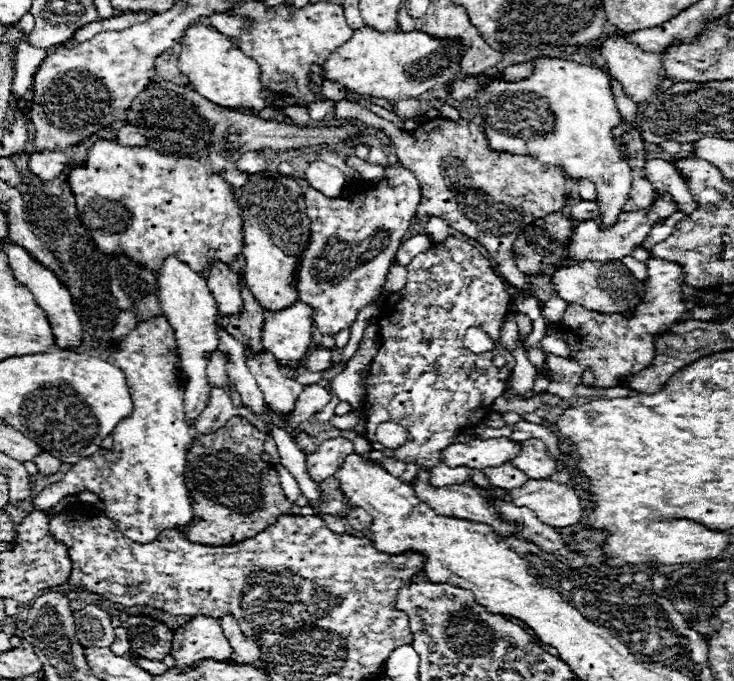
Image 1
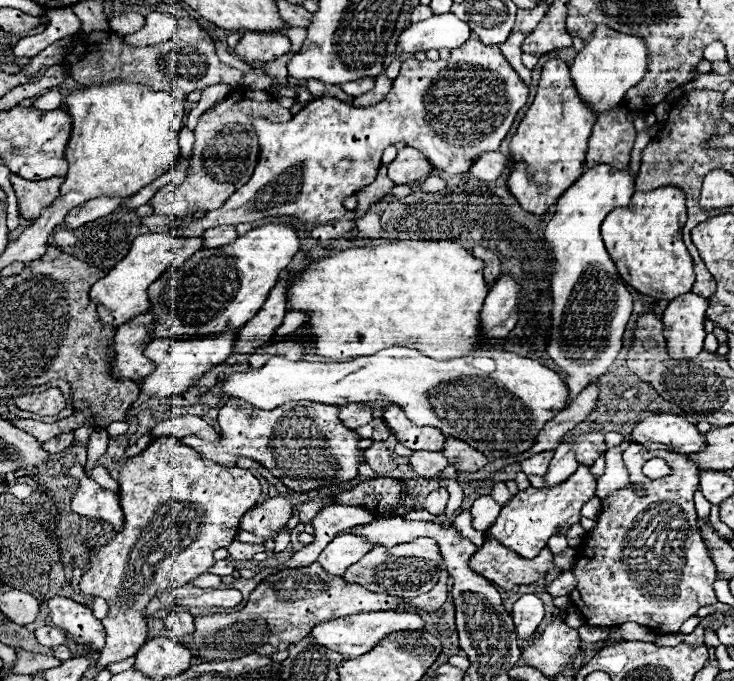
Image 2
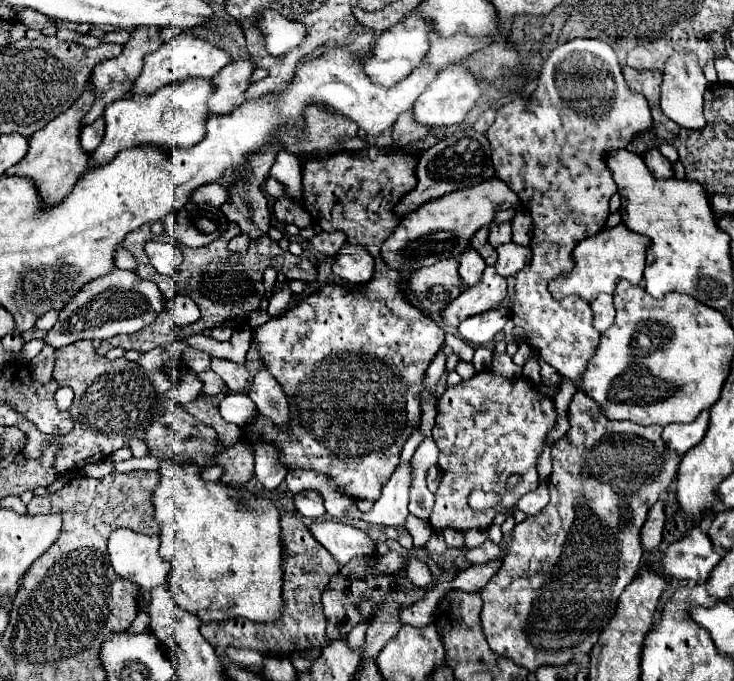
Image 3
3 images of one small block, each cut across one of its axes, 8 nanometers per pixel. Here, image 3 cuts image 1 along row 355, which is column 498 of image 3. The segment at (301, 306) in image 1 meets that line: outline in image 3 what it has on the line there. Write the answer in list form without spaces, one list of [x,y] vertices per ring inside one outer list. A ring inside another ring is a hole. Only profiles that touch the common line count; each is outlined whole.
[[[486,266],[482,280],[474,286],[464,288],[464,292],[456,298],[456,302],[452,302],[448,310],[444,310],[446,324],[458,326],[458,322],[468,316],[498,308],[508,294],[506,288],[508,288],[506,278],[500,276],[494,266]]]

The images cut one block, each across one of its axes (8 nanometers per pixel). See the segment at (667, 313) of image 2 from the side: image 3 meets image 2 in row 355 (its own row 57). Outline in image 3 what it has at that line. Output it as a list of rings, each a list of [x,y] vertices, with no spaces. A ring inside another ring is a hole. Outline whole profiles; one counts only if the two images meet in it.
[[[672,54],[666,62],[664,70],[664,82],[662,82],[662,98],[660,98],[660,108],[662,112],[680,124],[682,128],[702,128],[704,126],[704,114],[702,114],[702,96],[704,90],[708,88],[708,80],[704,78],[704,70],[698,66],[696,54]]]

